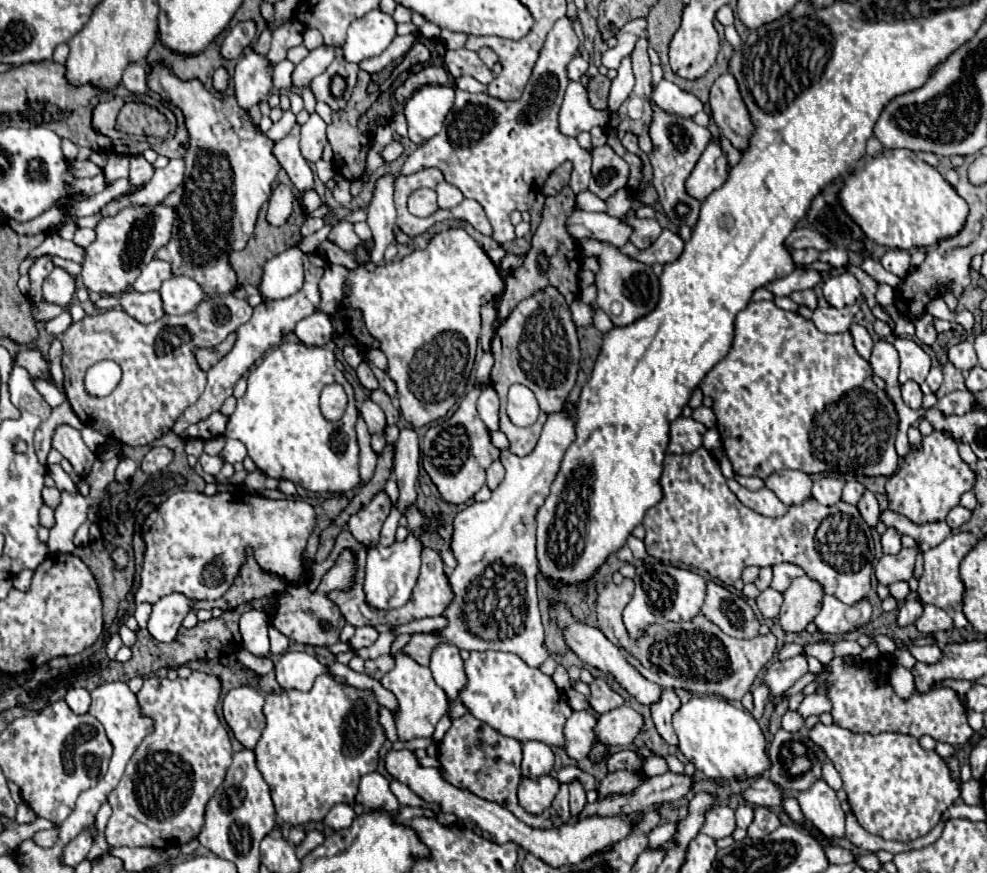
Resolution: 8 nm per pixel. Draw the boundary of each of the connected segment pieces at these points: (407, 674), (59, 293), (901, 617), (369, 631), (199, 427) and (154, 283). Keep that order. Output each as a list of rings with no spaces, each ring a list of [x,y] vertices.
[[[397,635],[395,637],[395,641],[391,645],[391,657],[395,659],[395,667],[381,677],[381,685],[385,689],[389,689],[397,697],[397,703],[399,703],[397,713],[393,715],[399,741],[411,741],[417,737],[431,737],[431,733],[435,731],[435,725],[449,709],[449,699],[447,699],[445,691],[433,681],[429,667],[415,663],[415,659],[411,659],[409,655],[403,653],[403,647],[409,643],[409,639],[411,639],[411,635]]]
[[[55,267],[43,283],[43,299],[47,303],[67,307],[71,303],[73,293],[75,293],[75,279],[61,267]]]
[[[905,601],[901,607],[899,607],[899,613],[897,613],[897,625],[899,627],[909,627],[911,623],[915,623],[923,613],[923,605],[917,603],[917,601]]]
[[[359,627],[359,629],[355,631],[355,635],[349,639],[349,643],[351,643],[351,647],[355,647],[355,649],[359,649],[359,647],[369,647],[369,645],[375,643],[377,635],[379,635],[379,633],[377,633],[375,627]]]
[[[217,411],[217,413],[213,413],[211,417],[207,417],[205,421],[199,421],[199,423],[195,423],[195,425],[191,425],[191,427],[183,433],[183,437],[191,437],[191,439],[197,439],[197,437],[199,437],[199,439],[211,439],[211,437],[215,437],[215,435],[223,435],[225,425],[227,425],[227,417]]]
[[[153,259],[149,265],[145,265],[145,269],[141,271],[141,275],[137,277],[137,281],[133,283],[133,291],[137,293],[147,293],[147,291],[157,291],[159,285],[171,277],[171,265],[167,261],[157,261]]]

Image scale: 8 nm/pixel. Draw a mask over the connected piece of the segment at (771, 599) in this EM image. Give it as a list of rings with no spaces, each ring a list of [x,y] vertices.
[[[765,589],[759,597],[757,597],[757,607],[759,611],[763,613],[765,619],[775,619],[779,615],[779,609],[781,609],[781,603],[783,603],[783,595],[775,589]]]

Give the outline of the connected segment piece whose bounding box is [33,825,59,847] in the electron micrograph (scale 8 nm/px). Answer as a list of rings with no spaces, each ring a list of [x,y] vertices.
[[[55,825],[53,829],[47,829],[47,831],[39,831],[39,833],[35,833],[35,837],[33,837],[35,845],[39,845],[39,847],[51,847],[51,845],[53,845],[53,833],[57,833],[57,831],[59,831],[59,827]]]

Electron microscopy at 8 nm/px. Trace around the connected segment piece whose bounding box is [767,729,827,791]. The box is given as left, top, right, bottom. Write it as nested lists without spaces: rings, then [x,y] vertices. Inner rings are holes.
[[[779,729],[769,745],[769,759],[771,759],[771,771],[769,777],[773,783],[777,783],[783,789],[789,791],[805,791],[811,787],[811,783],[815,783],[817,779],[821,779],[821,767],[823,761],[827,759],[827,755],[823,753],[823,749],[819,749],[819,745],[815,745],[807,733],[787,733],[785,729]],[[793,741],[801,741],[807,747],[807,757],[811,761],[811,769],[803,775],[793,775],[791,773],[791,765],[793,765],[793,753],[791,753],[791,743]]]

